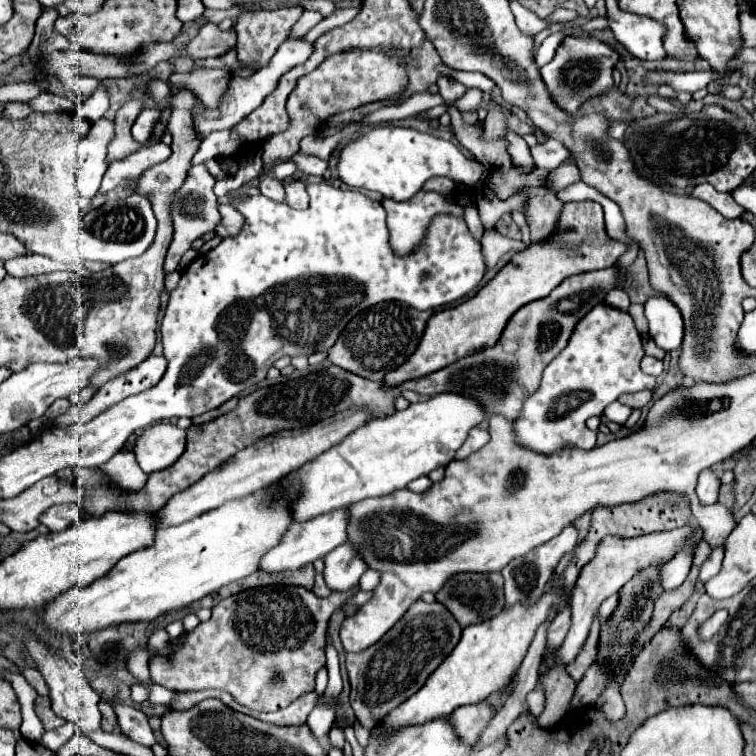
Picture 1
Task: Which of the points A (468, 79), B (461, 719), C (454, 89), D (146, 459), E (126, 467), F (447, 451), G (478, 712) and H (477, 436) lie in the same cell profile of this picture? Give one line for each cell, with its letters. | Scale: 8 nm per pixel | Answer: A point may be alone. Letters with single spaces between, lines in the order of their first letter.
A
B G
C
D
E
F
H

